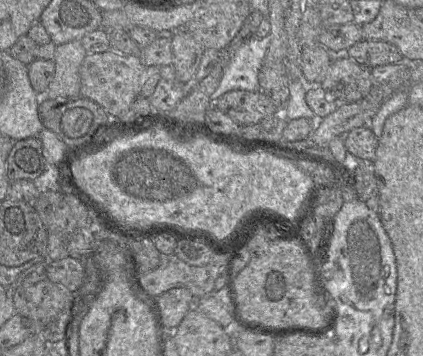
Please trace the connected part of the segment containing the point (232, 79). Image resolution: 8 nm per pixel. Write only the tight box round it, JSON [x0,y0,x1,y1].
[211,33,270,103]

